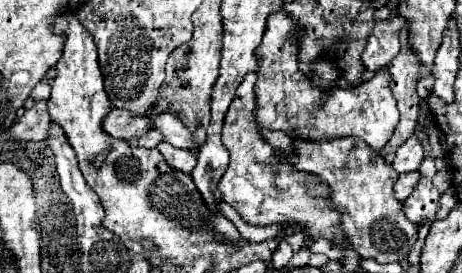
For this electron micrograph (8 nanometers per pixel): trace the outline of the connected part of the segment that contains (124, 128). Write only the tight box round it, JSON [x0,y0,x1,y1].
[104,108,152,140]

